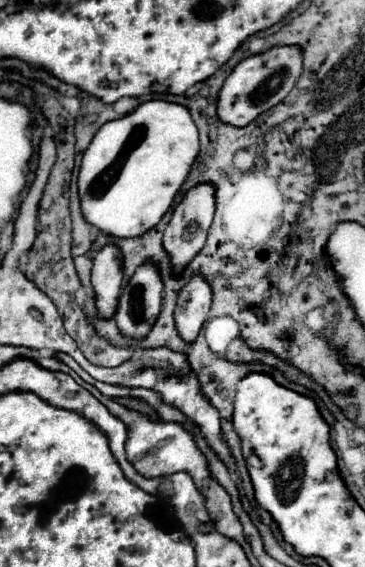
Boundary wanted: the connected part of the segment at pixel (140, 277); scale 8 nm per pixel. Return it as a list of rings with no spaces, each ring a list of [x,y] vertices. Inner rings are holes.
[[[146,262],[122,290],[118,312],[114,316],[118,330],[128,338],[146,338],[160,314],[160,304],[162,280],[156,266]]]

